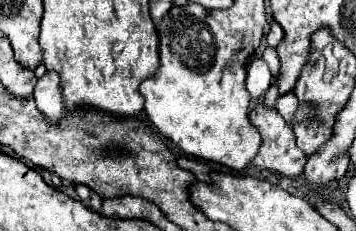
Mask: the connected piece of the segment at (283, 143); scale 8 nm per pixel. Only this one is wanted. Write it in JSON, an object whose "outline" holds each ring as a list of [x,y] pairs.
{"outline":[[[258,104],[250,112],[250,120],[262,134],[262,146],[254,160],[254,166],[286,174],[288,178],[296,178],[302,172],[308,158],[296,146],[294,132],[280,116],[280,112],[268,110],[262,104]]]}

